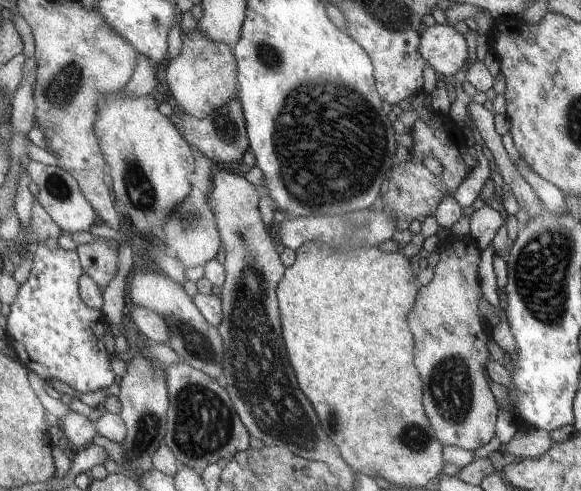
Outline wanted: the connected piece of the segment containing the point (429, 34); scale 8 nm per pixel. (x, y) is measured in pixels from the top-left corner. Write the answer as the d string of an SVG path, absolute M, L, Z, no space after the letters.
M435 24L423 30L422 53L437 73L454 76L467 61L467 41L451 25Z

